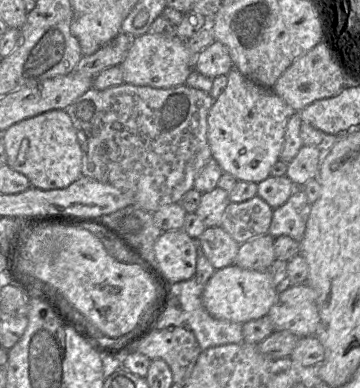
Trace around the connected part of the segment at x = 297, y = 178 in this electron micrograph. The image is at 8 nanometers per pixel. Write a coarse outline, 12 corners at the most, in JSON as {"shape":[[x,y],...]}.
{"shape":[[303,145],[286,176],[297,187],[317,178],[322,149]]}

